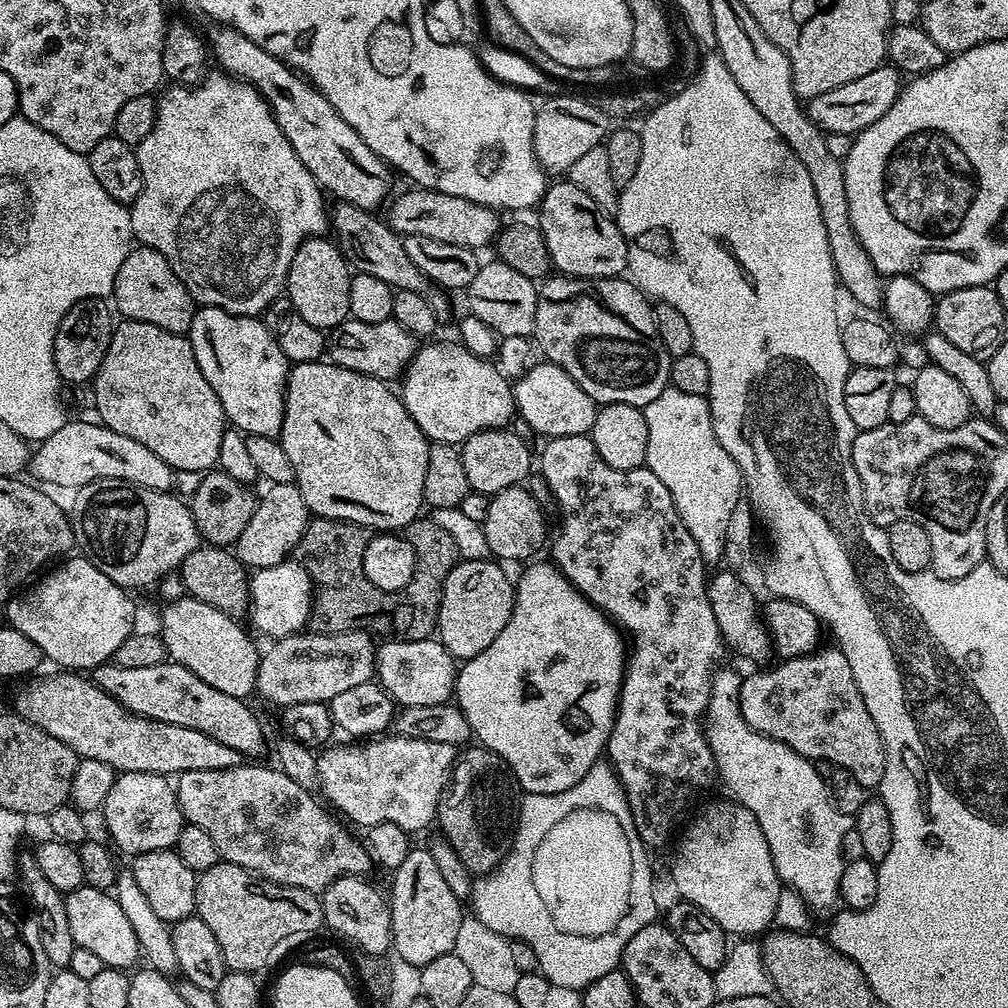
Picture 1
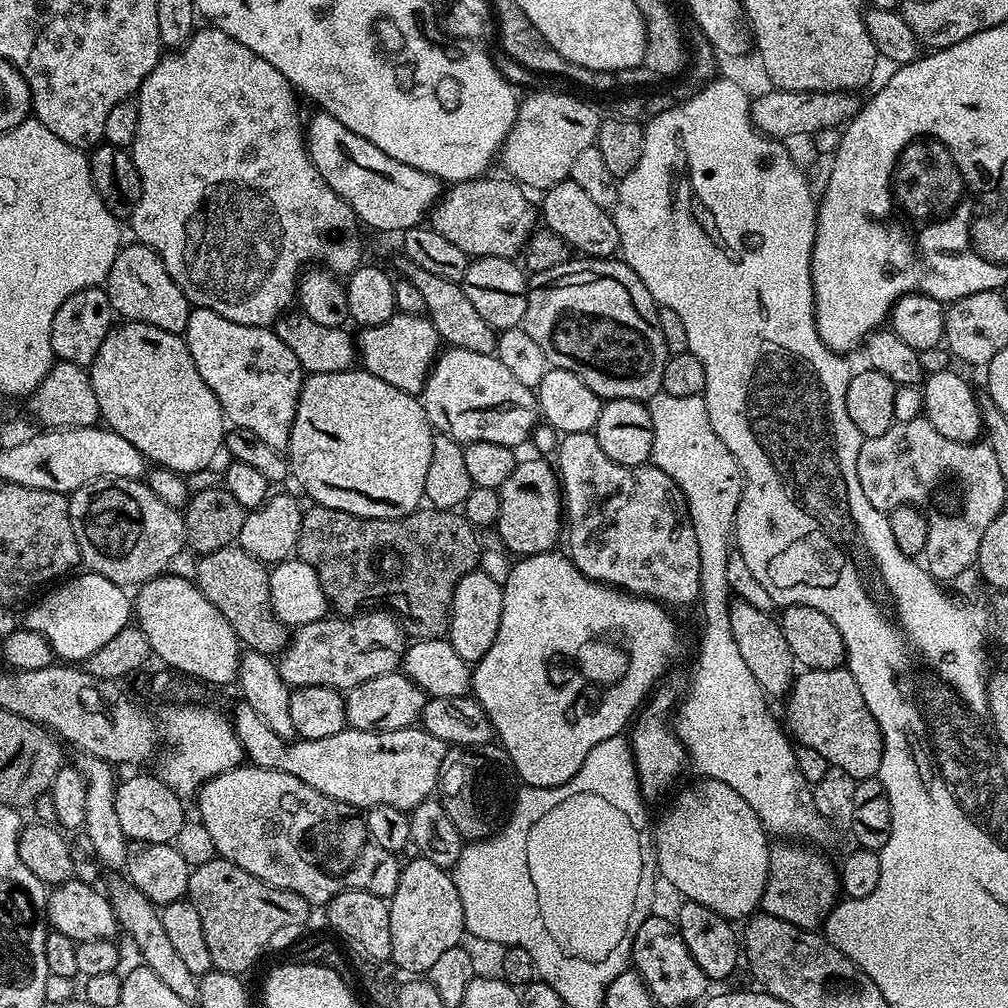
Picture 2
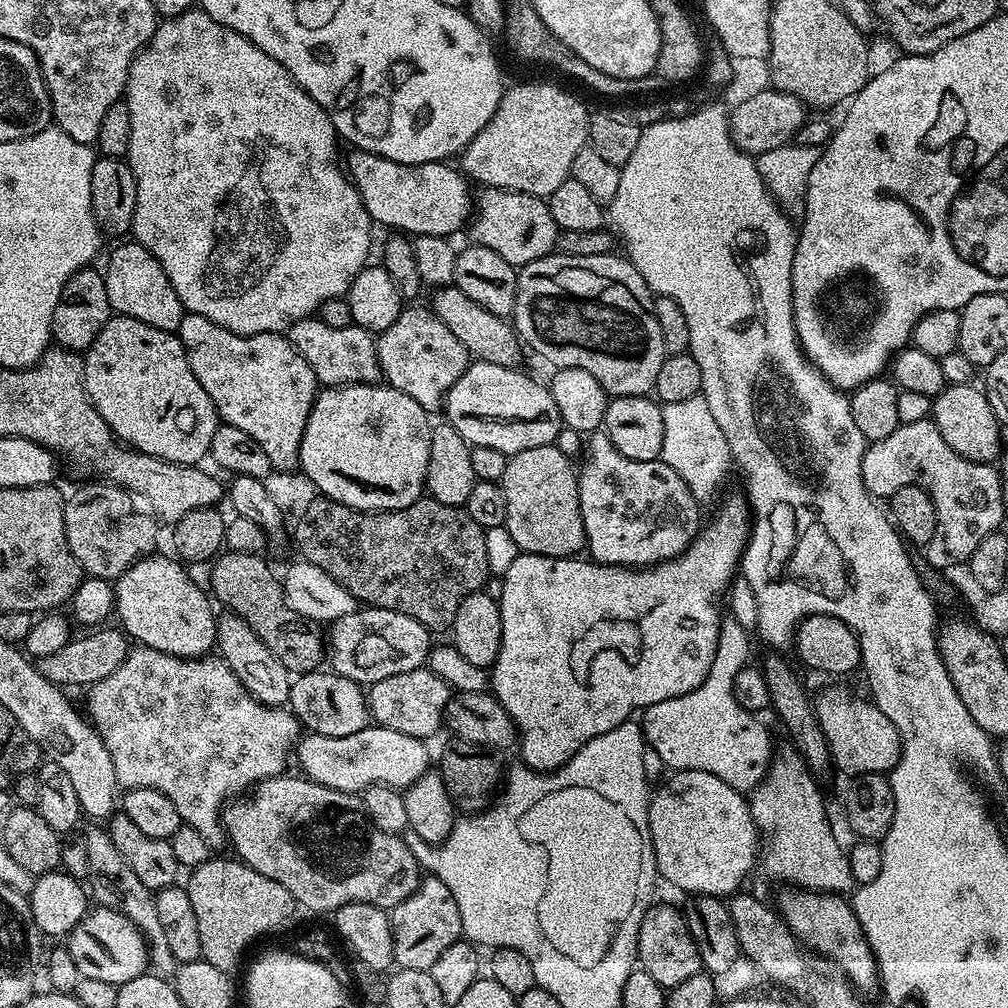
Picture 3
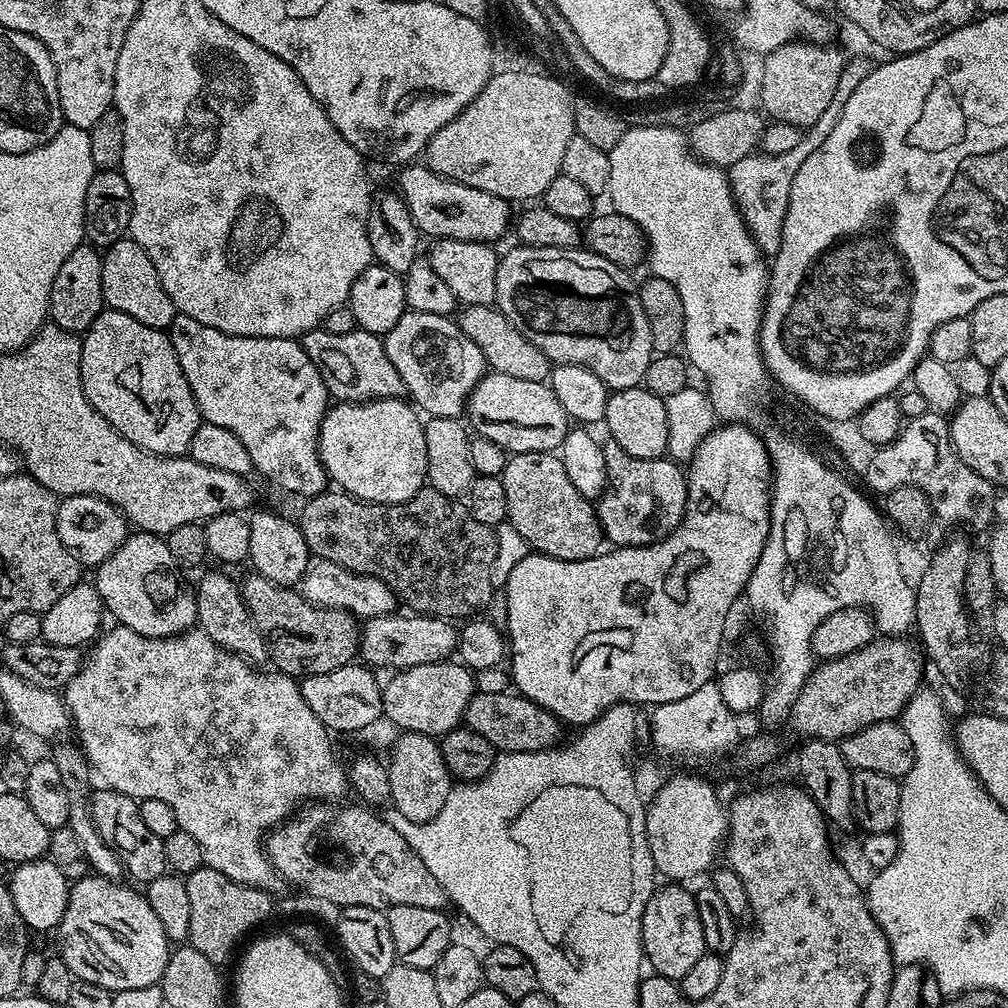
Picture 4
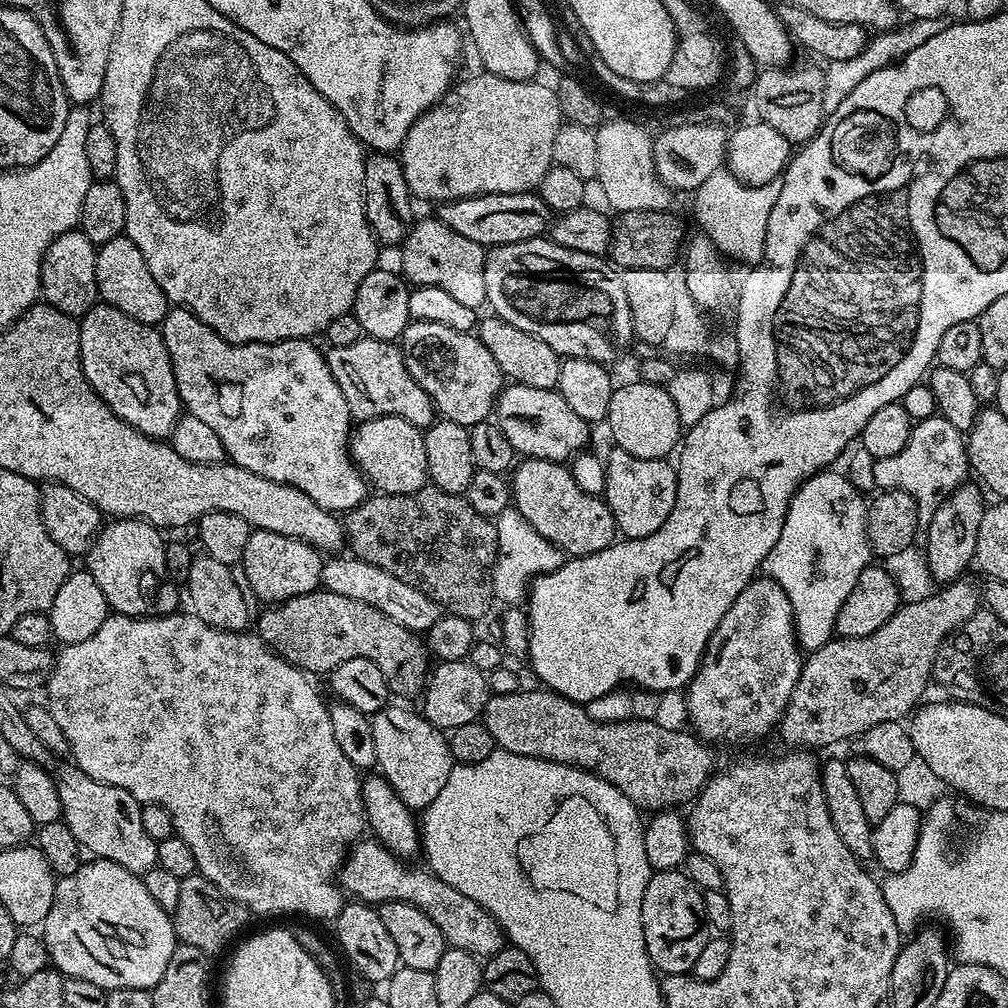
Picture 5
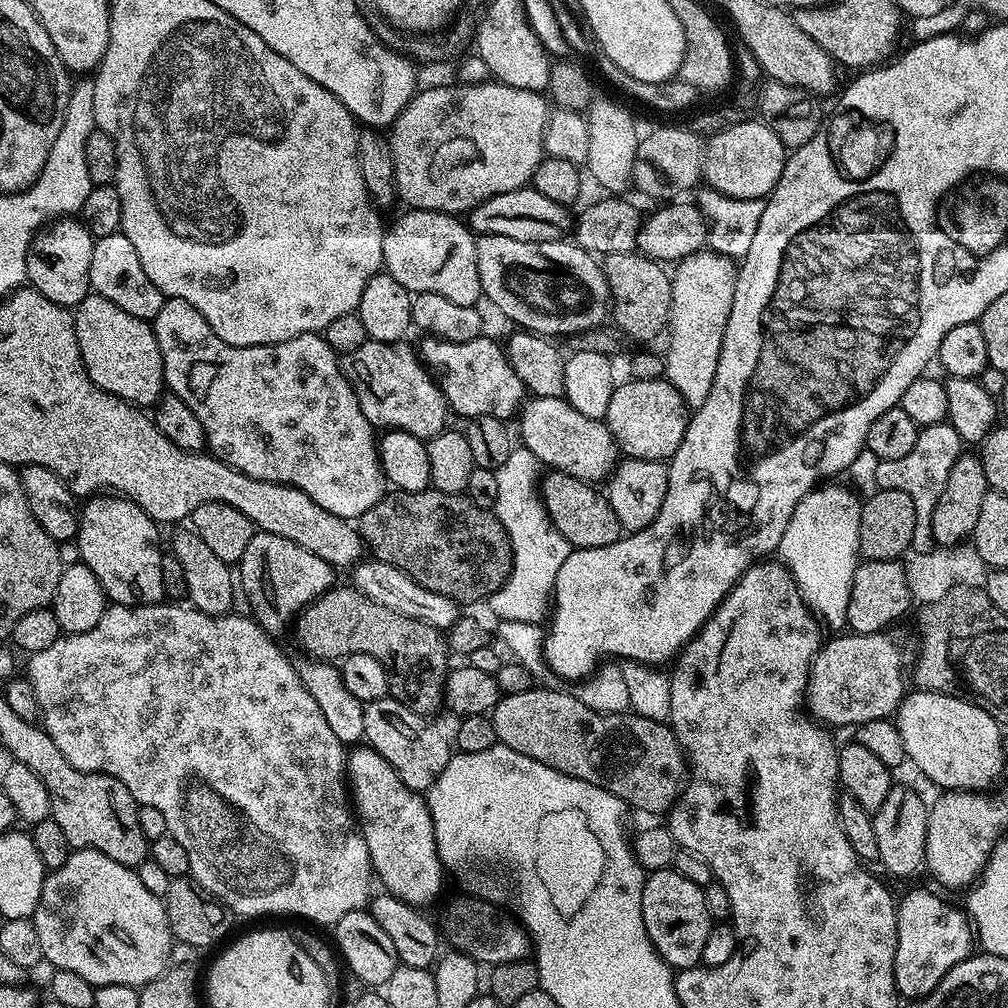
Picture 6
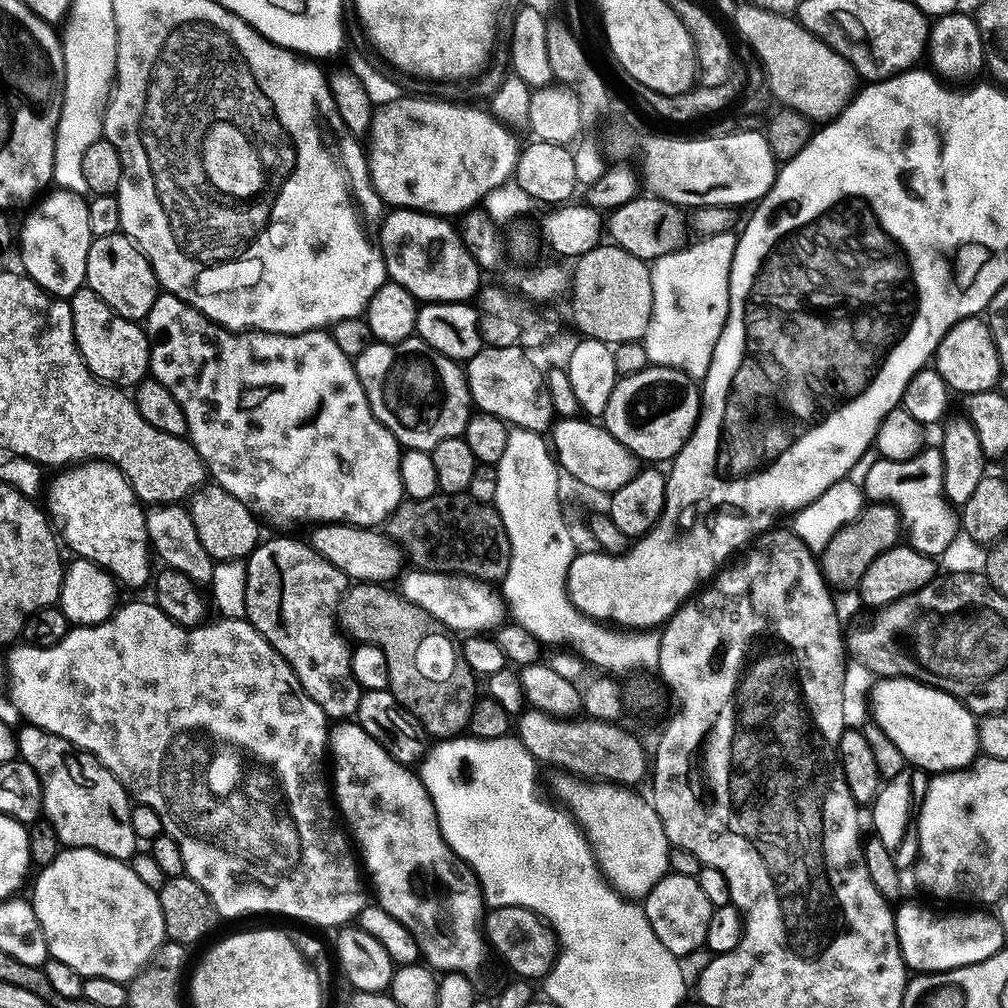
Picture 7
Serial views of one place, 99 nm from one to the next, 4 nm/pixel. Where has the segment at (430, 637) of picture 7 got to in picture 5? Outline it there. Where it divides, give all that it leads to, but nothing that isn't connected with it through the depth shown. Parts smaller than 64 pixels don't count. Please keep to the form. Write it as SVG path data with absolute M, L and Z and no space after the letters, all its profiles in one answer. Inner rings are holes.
M327 590L307 592L298 598L290 598L282 601L281 604L265 607L259 613L258 619L260 619L260 629L258 629L260 639L269 645L273 652L277 652L282 659L305 673L331 674L342 662L350 662L350 658L361 656L370 658L370 662L374 662L378 670L382 670L388 683L389 693L393 697L419 697L428 683L430 651L427 643L417 633L394 622L394 618L382 614L382 610L366 602L358 602L358 598L346 598L342 594L334 594Z

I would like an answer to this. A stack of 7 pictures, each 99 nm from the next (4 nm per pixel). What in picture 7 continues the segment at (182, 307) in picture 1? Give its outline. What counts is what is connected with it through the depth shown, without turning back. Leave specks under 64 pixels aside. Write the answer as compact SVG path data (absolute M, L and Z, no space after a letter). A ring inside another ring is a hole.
M123 232L106 234L93 239L86 254L86 286L122 318L137 322L147 321L150 306L160 297L161 287L154 270L142 250Z

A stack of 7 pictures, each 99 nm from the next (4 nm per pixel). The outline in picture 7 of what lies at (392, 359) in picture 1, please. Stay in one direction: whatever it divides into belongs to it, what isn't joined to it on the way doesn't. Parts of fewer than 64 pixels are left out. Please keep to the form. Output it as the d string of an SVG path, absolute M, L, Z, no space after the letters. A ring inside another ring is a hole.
M515 344L501 348L481 348L478 354L466 362L468 392L479 411L494 414L509 426L544 434L549 431L554 420L552 395L548 393L545 375L532 365L527 354L523 347Z

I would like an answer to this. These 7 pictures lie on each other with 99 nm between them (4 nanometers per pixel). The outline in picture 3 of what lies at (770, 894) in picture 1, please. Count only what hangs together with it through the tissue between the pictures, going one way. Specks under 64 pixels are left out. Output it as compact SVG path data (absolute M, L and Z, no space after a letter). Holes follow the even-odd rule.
M682 770L673 771L672 776L660 789L655 789L654 795L648 801L648 825L650 826L650 838L652 839L652 849L656 859L656 871L661 877L664 876L676 888L681 888L684 894L695 894L697 896L719 896L728 898L738 893L745 887L744 879L748 876L748 871L758 864L758 833L754 818L751 817L748 809L748 800L745 793L734 790L722 782L722 778L714 778L714 774L706 774L706 770Z

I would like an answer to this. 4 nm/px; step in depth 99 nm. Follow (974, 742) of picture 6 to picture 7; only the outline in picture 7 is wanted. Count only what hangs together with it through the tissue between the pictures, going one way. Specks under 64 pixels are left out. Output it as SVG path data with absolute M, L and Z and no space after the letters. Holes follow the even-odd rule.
M880 678L875 682L871 719L886 730L913 769L929 774L959 772L977 759L980 752L980 738L976 733L978 720L965 701L957 700L941 688L919 684L917 680Z

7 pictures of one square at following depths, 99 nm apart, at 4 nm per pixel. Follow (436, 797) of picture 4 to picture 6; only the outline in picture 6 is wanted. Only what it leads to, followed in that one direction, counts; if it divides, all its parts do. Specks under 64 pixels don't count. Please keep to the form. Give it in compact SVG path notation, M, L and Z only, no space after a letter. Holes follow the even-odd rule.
M391 695L380 700L369 700L364 704L364 734L367 747L372 748L410 786L410 790L421 794L427 793L432 783L442 774L450 755L450 740L443 736L427 715L407 708L402 702L392 699Z

